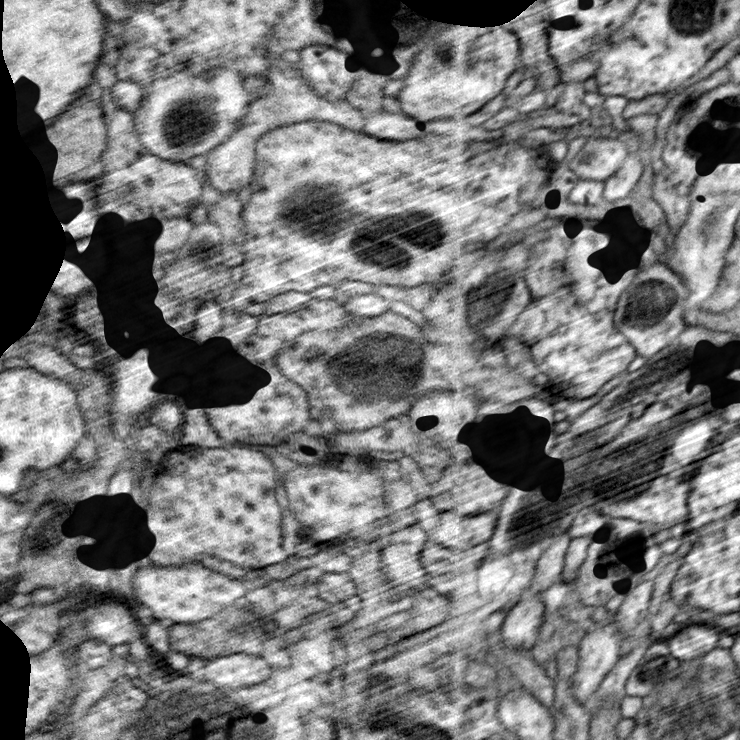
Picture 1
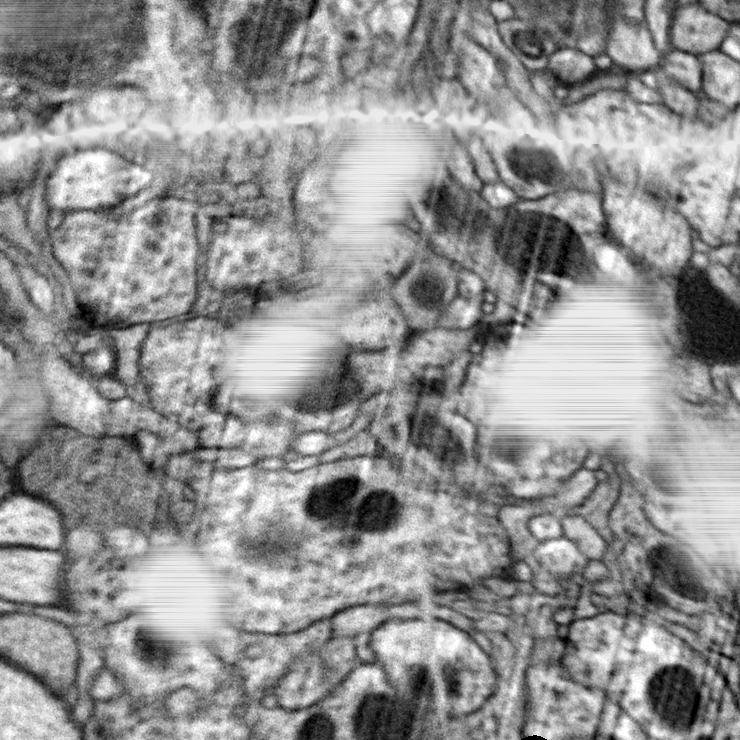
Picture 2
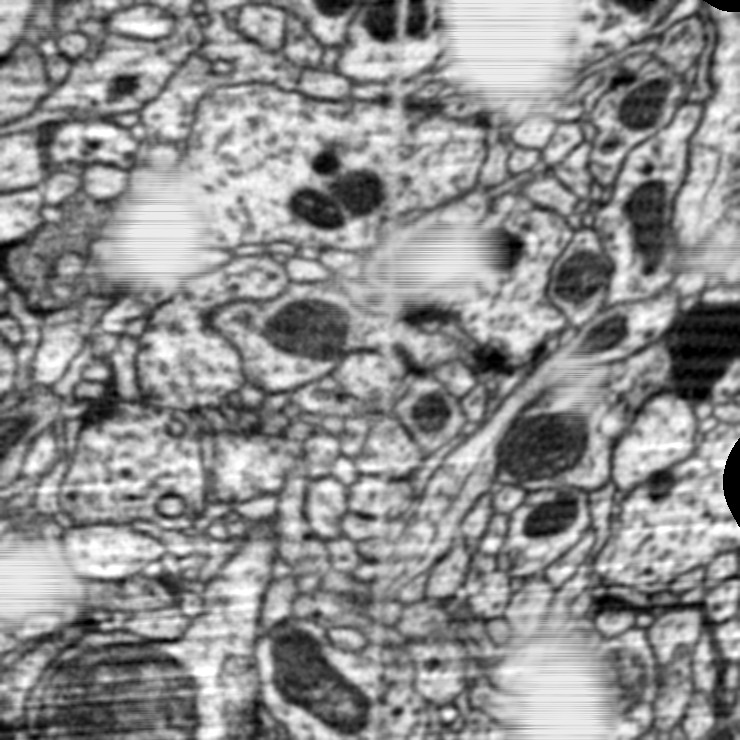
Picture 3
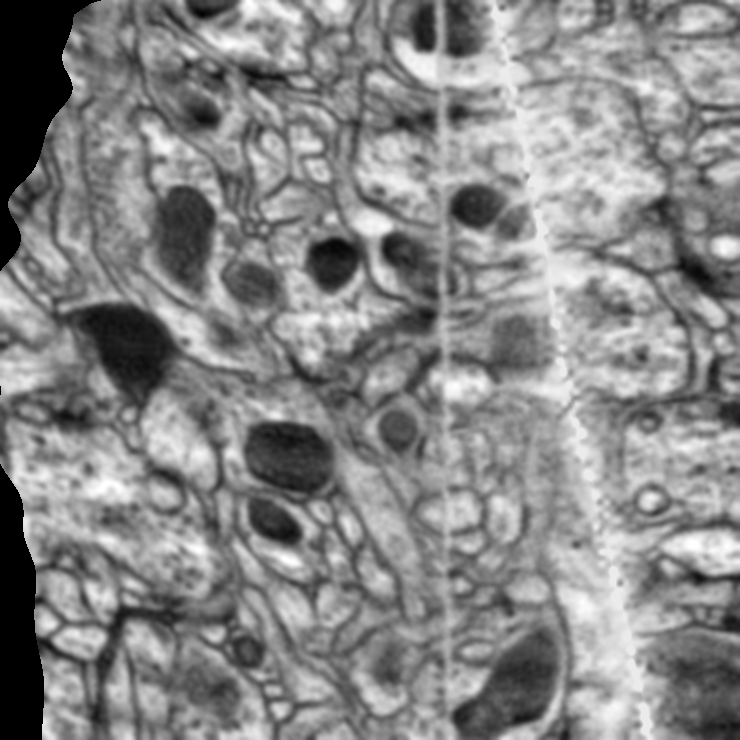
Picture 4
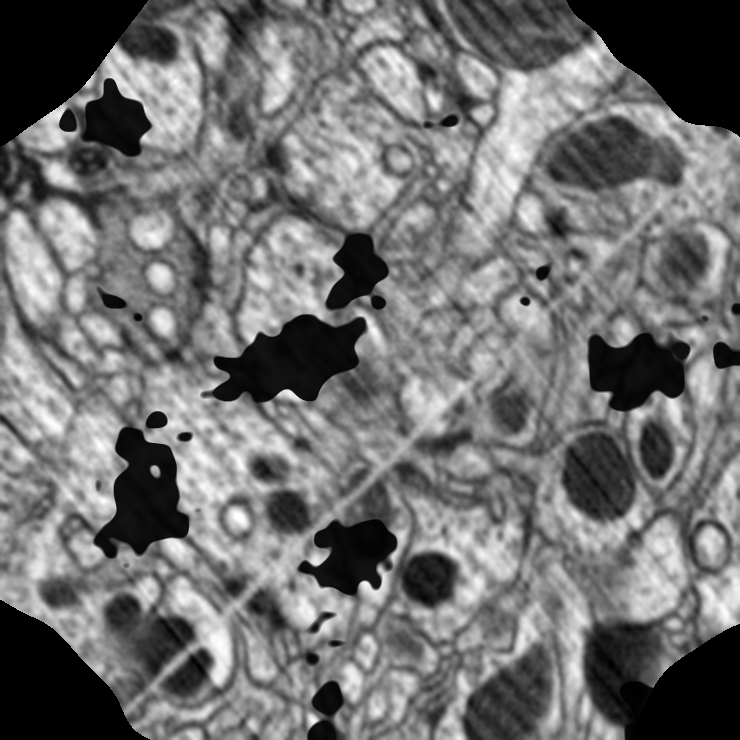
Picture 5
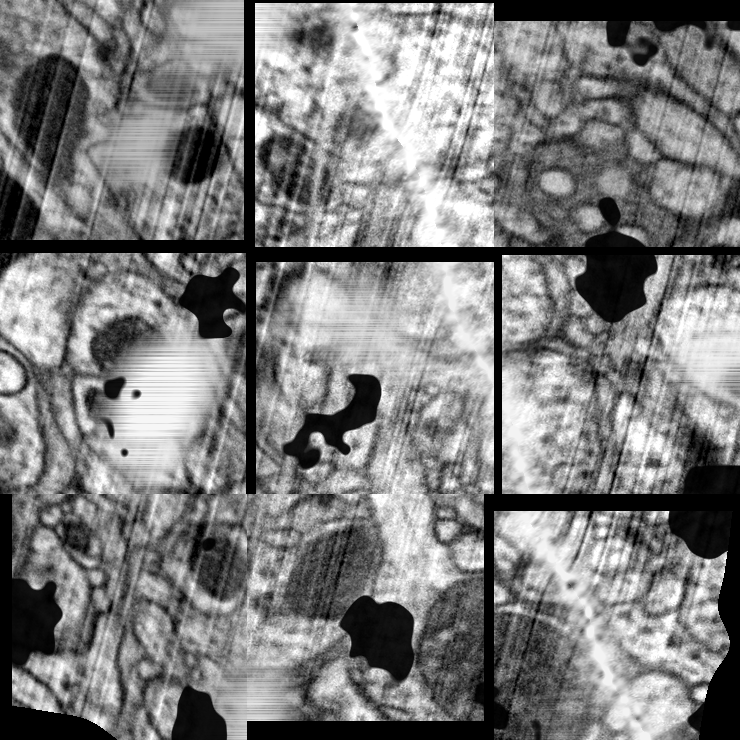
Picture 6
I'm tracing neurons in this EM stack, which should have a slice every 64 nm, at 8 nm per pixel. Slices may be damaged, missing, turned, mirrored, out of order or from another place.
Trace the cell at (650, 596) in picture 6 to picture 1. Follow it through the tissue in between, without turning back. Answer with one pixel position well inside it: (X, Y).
(37, 630)

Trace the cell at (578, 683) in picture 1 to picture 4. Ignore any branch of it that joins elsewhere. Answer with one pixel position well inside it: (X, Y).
(294, 608)

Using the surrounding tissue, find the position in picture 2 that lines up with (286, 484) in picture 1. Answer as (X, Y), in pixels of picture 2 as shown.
(208, 277)

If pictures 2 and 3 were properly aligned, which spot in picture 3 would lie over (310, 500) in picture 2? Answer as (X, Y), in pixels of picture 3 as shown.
(292, 212)

